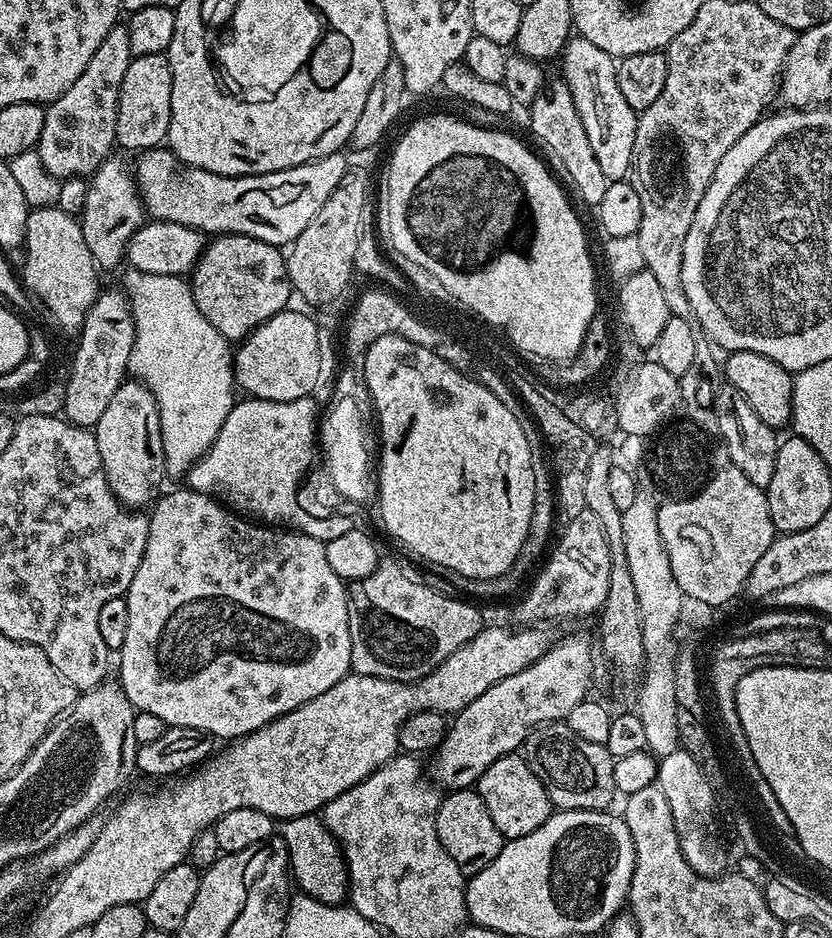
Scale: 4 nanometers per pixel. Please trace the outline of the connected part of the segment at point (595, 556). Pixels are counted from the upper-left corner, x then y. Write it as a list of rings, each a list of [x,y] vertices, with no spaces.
[[[584,508],[582,514],[571,517],[567,523],[568,529],[561,534],[560,541],[558,536],[542,567],[535,573],[536,581],[534,576],[527,585],[528,593],[527,588],[523,593],[524,601],[516,608],[516,616],[520,619],[517,621],[521,625],[549,626],[555,620],[572,620],[575,616],[588,616],[591,612],[596,614],[606,602],[611,558],[602,523],[588,508]]]

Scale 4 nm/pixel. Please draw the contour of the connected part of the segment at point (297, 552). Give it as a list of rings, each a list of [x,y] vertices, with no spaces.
[[[187,486],[167,492],[151,505],[146,550],[142,554],[142,562],[138,562],[134,582],[130,582],[126,593],[130,606],[130,623],[126,630],[126,642],[122,642],[118,650],[118,683],[137,712],[154,714],[155,717],[162,718],[169,728],[202,730],[210,733],[217,741],[235,742],[258,731],[271,720],[277,720],[282,714],[310,702],[310,698],[318,698],[318,694],[330,690],[334,682],[349,675],[352,647],[348,621],[348,590],[345,581],[340,580],[338,574],[334,574],[329,560],[326,559],[325,541],[310,538],[304,532],[281,530],[276,526],[253,522],[225,506],[216,497],[206,492],[195,492]]]

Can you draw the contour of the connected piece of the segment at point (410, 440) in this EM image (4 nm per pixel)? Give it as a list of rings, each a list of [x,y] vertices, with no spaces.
[[[392,333],[378,338],[365,349],[362,355],[364,376],[362,383],[372,396],[375,409],[375,423],[378,425],[378,500],[380,496],[380,516],[384,519],[384,528],[396,540],[401,540],[412,552],[417,552],[432,566],[446,566],[466,578],[475,580],[493,580],[506,574],[519,558],[522,546],[528,540],[530,518],[534,514],[534,471],[531,470],[531,448],[527,445],[517,418],[506,410],[498,398],[473,379],[464,375],[452,364],[441,358],[439,351],[427,349],[426,346],[414,345],[404,337]]]

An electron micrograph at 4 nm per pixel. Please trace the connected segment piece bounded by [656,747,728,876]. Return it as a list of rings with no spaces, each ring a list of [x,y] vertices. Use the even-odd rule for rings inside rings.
[[[680,747],[674,750],[674,754],[659,757],[656,778],[662,794],[666,794],[666,802],[670,802],[674,830],[678,834],[686,862],[690,862],[692,869],[703,876],[721,875],[728,864],[728,852],[724,849],[726,840],[722,835],[721,821],[717,819],[714,794],[706,782],[702,766],[698,766],[693,756],[686,754],[686,750]]]

